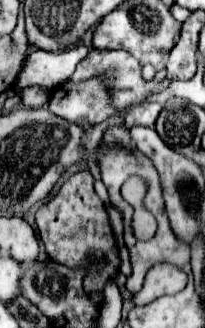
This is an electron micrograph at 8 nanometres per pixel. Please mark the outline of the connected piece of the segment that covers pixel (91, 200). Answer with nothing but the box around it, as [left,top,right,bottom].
[36,170,120,294]

